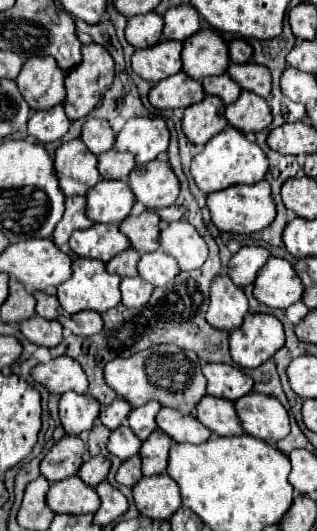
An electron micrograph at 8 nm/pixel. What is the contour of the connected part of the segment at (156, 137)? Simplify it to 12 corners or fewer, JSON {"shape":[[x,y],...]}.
{"shape":[[131,118],[115,138],[137,164],[169,146],[163,118]]}

